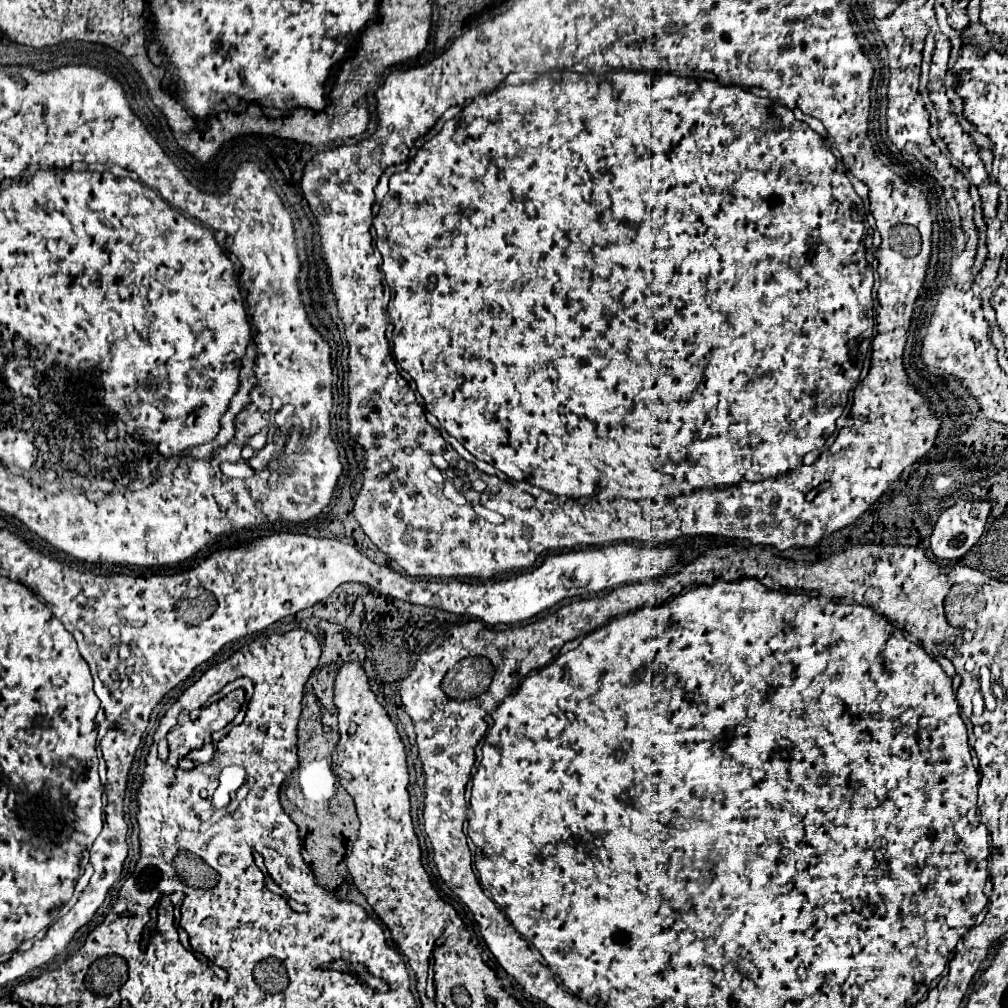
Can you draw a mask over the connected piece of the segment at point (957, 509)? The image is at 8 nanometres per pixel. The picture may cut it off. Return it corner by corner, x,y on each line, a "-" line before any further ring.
958,502
944,510
930,536
930,548
940,560
962,558
982,536
990,502

